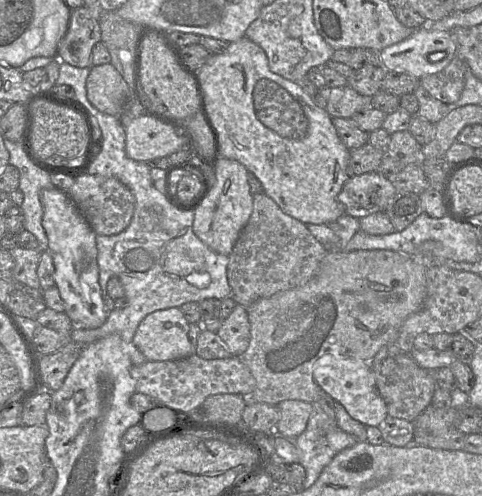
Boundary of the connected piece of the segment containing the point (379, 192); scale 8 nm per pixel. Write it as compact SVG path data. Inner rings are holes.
M377 171L350 177L338 195L345 214L358 219L384 212L396 194L392 182Z

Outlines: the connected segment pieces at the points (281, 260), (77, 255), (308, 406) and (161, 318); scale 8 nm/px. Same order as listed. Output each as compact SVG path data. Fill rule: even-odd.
M265 193L253 195L253 211L229 255L227 279L237 304L248 308L255 301L306 284L316 273L329 250L299 220L285 214Z
M58 188L41 192L43 207L42 226L48 239L55 270L55 286L65 304L65 313L73 327L95 329L101 327L108 317L107 301L99 285L98 250L96 234L79 212L68 194Z
M284 400L277 405L279 422L275 428L278 436L295 440L306 429L315 405L301 400Z
M178 307L157 310L148 314L139 324L134 345L147 361L172 361L195 353L188 337L190 324Z

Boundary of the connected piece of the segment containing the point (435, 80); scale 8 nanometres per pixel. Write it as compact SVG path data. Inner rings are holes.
M455 57L442 71L424 76L420 85L434 98L446 103L456 103L464 89L466 63Z

